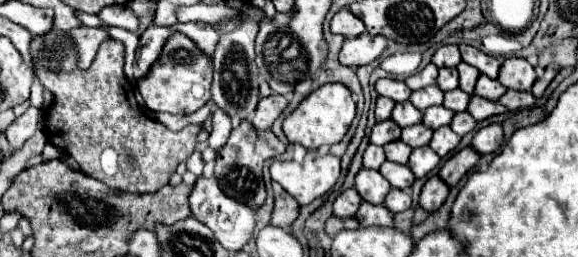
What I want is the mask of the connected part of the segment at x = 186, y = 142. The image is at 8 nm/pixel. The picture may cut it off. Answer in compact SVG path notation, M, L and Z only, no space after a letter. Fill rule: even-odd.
M55 29L45 37L33 39L31 55L39 81L55 95L45 119L45 129L49 131L47 139L65 155L73 157L85 175L125 193L153 193L169 183L169 175L177 165L195 151L195 135L201 131L201 125L169 131L141 111L135 101L133 85L127 81L123 70L123 43L113 39L101 43L97 57L87 71L77 69L73 43L65 33ZM118 170L121 175L117 175Z

